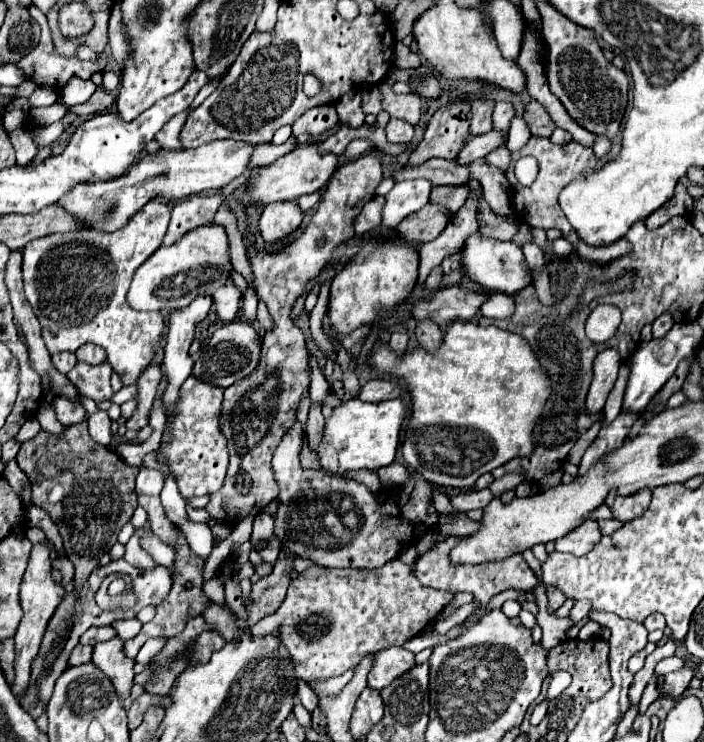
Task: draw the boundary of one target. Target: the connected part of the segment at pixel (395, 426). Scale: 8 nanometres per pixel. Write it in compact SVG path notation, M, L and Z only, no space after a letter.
M360 399L342 401L326 419L322 441L312 449L318 457L318 467L328 475L344 475L358 469L378 471L378 467L390 465L398 449L398 435L404 413L406 409L400 399L382 403L362 403Z

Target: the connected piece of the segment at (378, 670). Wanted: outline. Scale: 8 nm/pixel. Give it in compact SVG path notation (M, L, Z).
M388 647L374 655L372 669L368 673L368 687L372 689L384 689L390 685L398 675L410 671L410 665L414 665L414 653L406 651L404 647Z

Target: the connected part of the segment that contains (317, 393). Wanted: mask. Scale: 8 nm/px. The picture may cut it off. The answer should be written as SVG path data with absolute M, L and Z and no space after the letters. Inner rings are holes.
M308 355L308 365L310 365L310 371L312 371L312 381L310 381L310 399L322 403L322 399L324 399L324 395L328 393L330 385L328 385L328 381L324 379L324 375L322 375L322 371L320 371L320 367L318 367L316 359L314 359L314 355Z

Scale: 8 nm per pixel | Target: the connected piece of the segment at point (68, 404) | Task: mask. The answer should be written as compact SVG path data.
M56 397L52 405L54 405L54 411L56 411L58 421L60 421L64 427L76 425L76 423L82 423L82 421L88 419L88 413L84 411L84 407L78 405L78 403L72 401L72 399Z

